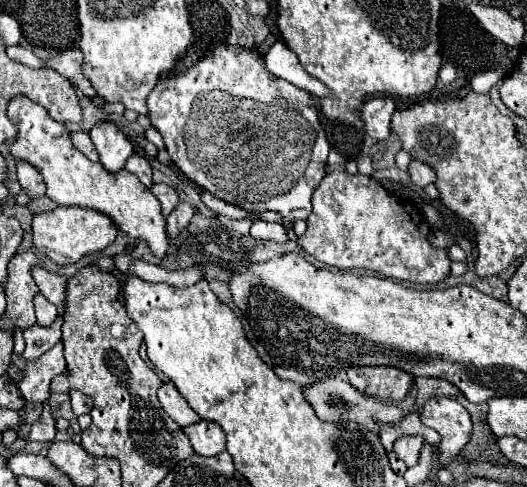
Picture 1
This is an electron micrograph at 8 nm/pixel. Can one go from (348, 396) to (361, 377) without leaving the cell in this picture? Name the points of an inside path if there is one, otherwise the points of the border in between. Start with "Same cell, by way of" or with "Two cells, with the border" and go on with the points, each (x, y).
Two cells, with the border (345, 377), (351, 383), (351, 386), (354, 386), (359, 392), (372, 396), (376, 401), (380, 401), (380, 403), (398, 407)

